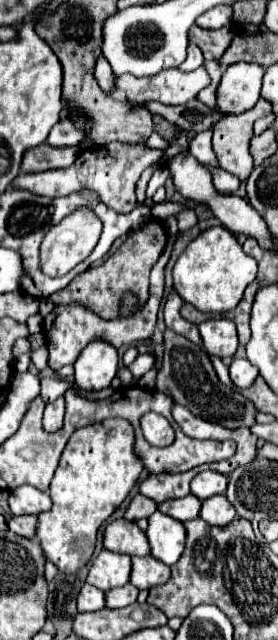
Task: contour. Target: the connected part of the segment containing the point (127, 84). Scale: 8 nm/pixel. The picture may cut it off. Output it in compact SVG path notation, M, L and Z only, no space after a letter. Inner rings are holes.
M204 66L194 72L162 70L160 74L146 78L120 76L116 80L116 96L124 96L132 104L144 104L148 100L158 100L162 104L186 104L208 84L210 76Z

